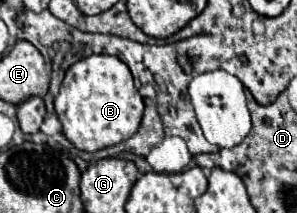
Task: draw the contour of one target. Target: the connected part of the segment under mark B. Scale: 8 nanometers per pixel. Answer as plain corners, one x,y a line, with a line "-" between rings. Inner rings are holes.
90,55
66,71
54,107
62,123
62,133
74,147
82,151
100,151
130,139
138,131
144,99
134,87
130,69
118,57

